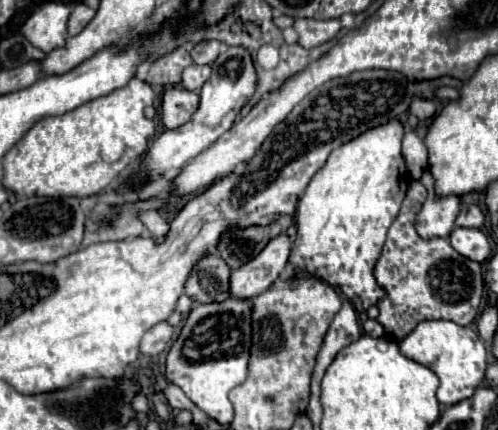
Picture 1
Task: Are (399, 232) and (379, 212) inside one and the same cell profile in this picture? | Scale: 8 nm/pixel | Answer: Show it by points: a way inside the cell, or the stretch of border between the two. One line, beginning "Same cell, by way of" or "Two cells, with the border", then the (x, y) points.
Two cells, with the border (377, 305), (385, 296), (385, 292), (377, 283), (374, 270), (386, 243), (388, 230), (398, 217), (402, 202), (406, 197), (406, 192), (412, 180)

